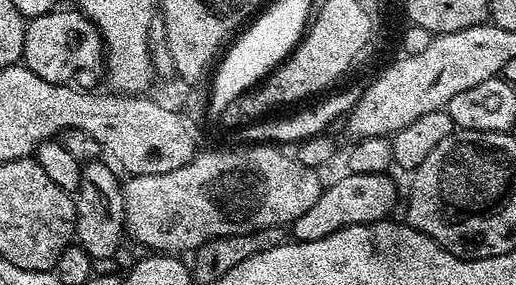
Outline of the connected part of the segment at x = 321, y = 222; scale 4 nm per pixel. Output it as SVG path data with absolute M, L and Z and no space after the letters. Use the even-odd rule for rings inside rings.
M357 173L356 175L344 174L344 179L339 179L335 184L324 186L317 201L301 217L297 217L293 224L295 230L294 238L298 242L321 241L321 237L329 237L329 233L340 231L342 227L349 225L361 225L362 223L375 223L379 219L388 218L395 207L395 183L390 178L390 174L384 173Z

